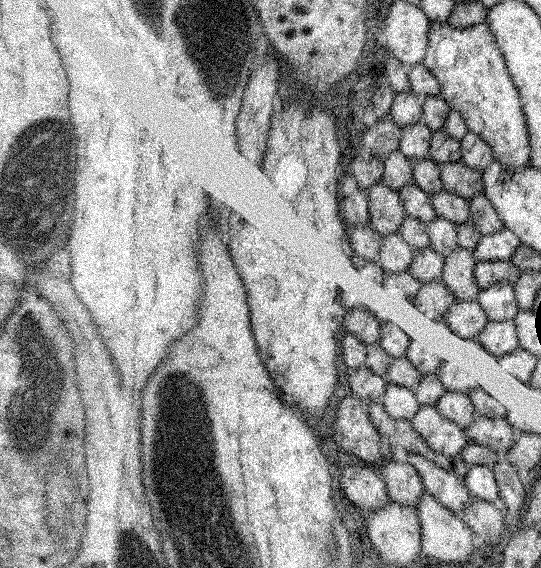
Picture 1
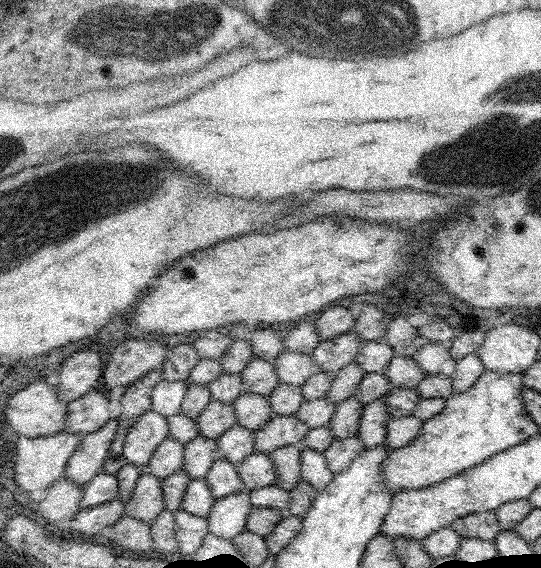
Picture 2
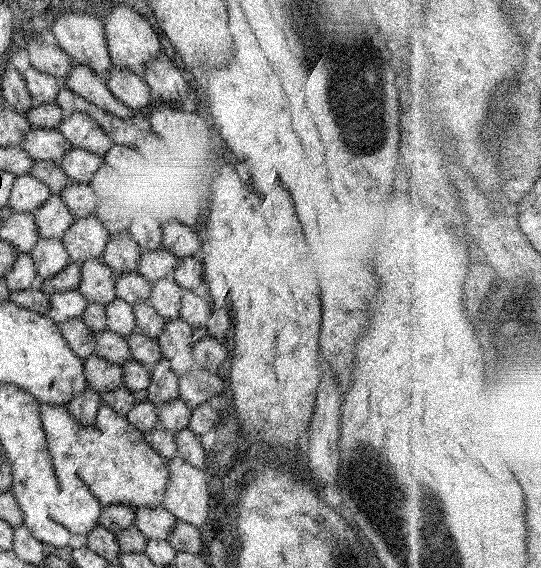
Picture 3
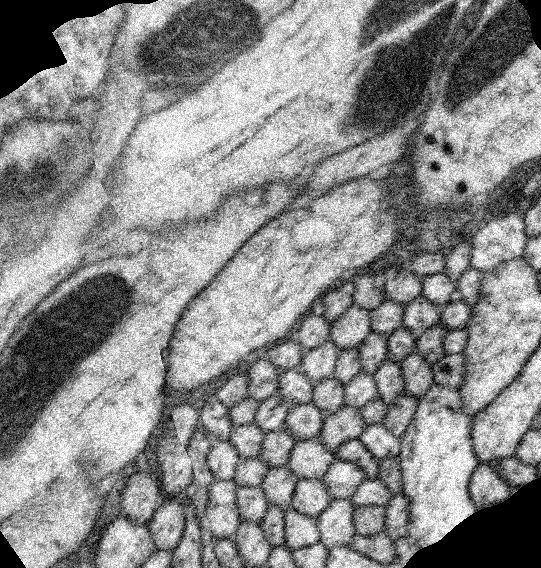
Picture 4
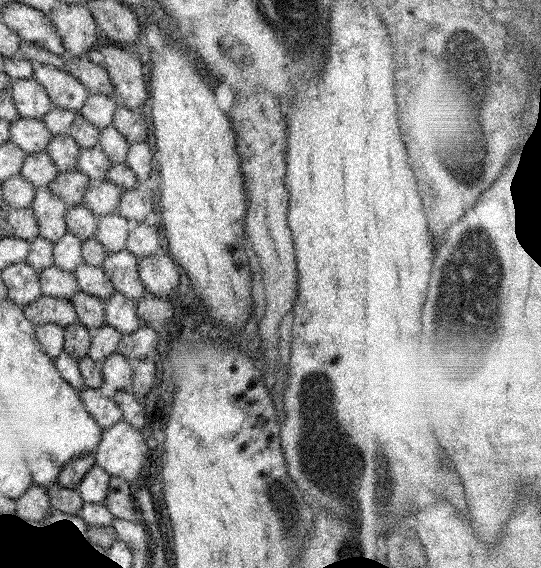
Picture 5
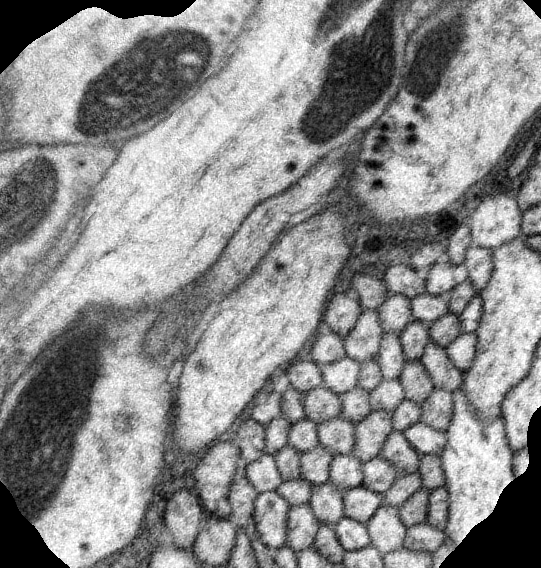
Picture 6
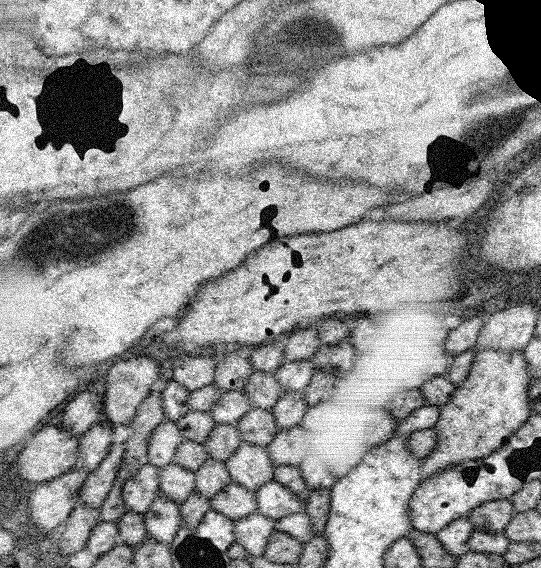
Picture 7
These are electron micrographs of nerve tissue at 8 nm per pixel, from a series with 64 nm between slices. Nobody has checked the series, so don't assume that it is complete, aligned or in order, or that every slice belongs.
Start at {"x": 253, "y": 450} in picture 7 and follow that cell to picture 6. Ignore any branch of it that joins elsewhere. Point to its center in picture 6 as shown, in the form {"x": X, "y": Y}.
{"x": 346, "y": 472}

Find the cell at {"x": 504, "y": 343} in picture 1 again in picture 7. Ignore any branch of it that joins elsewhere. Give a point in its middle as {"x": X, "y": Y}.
{"x": 235, "y": 502}

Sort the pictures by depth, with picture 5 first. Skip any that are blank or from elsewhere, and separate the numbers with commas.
5, 6, 2, 1, 4, 3, 7

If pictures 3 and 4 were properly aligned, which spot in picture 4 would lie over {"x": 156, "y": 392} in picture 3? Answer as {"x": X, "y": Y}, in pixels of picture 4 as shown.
{"x": 431, "y": 313}

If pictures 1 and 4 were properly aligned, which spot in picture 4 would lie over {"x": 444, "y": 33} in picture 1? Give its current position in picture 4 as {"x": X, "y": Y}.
{"x": 521, "y": 280}

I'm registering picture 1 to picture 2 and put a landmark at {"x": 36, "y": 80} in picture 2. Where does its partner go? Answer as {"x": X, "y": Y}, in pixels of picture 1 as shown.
{"x": 65, "y": 507}

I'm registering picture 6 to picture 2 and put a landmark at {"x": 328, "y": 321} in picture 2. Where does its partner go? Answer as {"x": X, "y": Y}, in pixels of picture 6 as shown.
{"x": 339, "y": 311}

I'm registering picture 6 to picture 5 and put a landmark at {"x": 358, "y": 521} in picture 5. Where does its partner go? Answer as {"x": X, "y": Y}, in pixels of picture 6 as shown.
{"x": 386, "y": 5}

